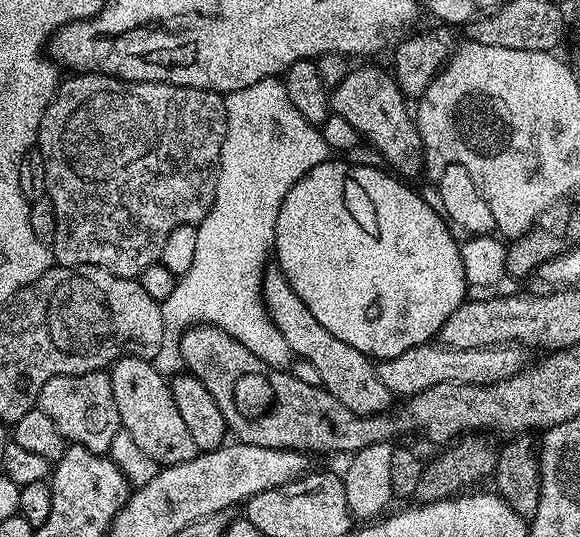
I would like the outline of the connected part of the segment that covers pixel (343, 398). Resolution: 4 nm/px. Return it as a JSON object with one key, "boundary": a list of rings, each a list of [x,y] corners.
{"boundary":[[[275,265],[268,266],[263,272],[263,307],[267,310],[272,325],[285,339],[285,345],[289,345],[292,356],[299,358],[300,355],[301,358],[308,359],[312,369],[319,374],[318,382],[329,393],[333,393],[333,397],[337,397],[337,401],[341,401],[341,405],[345,405],[345,409],[353,409],[353,413],[358,415],[382,415],[388,410],[387,406],[393,402],[393,396],[391,390],[381,381],[376,364],[368,356],[353,349],[353,345],[345,345],[345,341],[333,337],[333,333],[329,333],[329,329],[325,329],[325,325],[321,325],[317,321],[317,317],[313,317],[313,313],[309,313],[305,301],[301,301],[301,297],[297,297],[297,293],[289,285],[285,273]]]}

